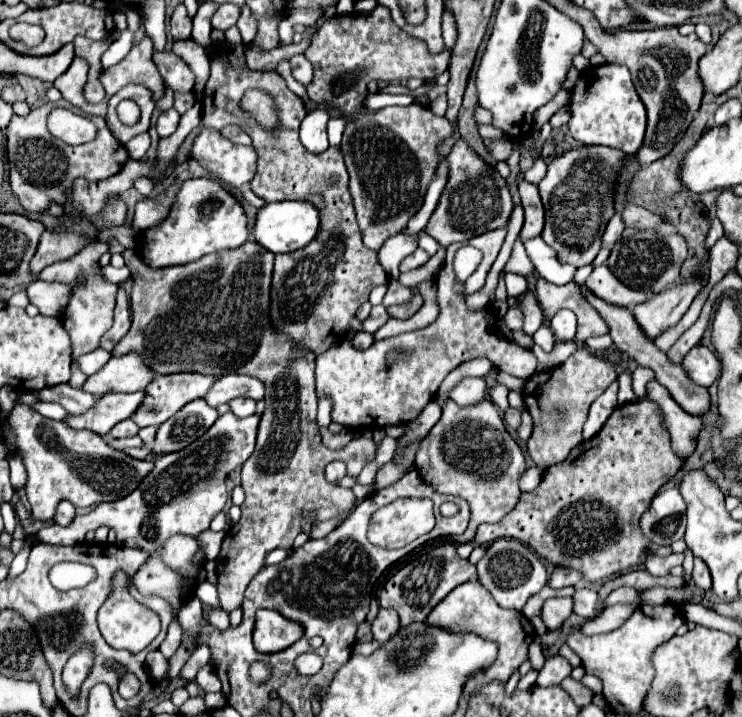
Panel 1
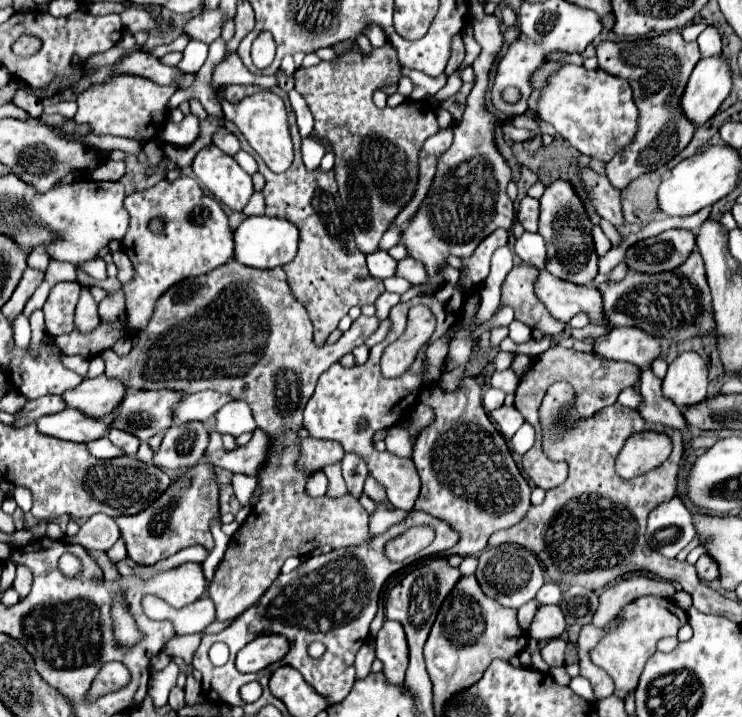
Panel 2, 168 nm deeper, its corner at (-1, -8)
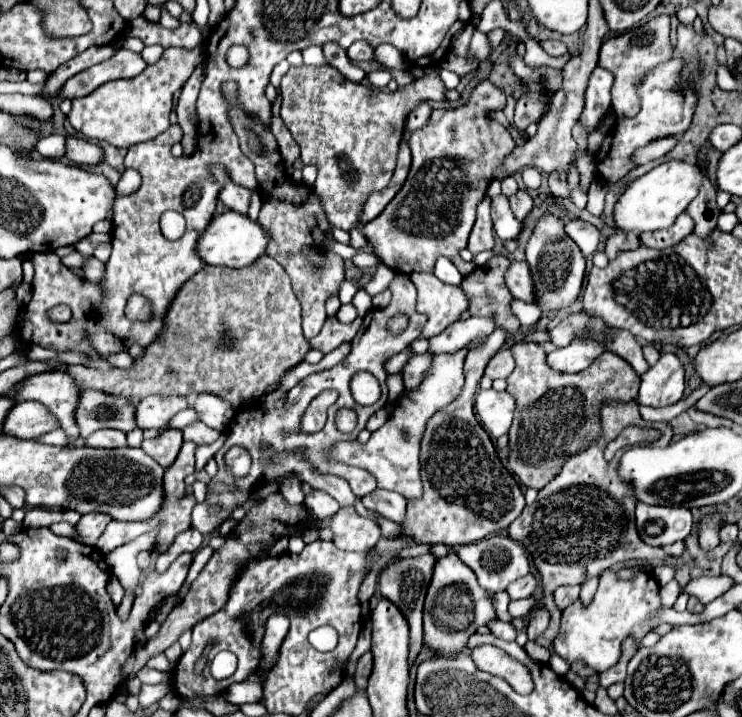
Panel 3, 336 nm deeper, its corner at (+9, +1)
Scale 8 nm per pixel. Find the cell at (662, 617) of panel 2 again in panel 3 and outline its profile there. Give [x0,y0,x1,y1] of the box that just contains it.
[554,569,716,673]

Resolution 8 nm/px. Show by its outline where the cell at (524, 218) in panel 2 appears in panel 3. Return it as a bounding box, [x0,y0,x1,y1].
[510,189,534,221]

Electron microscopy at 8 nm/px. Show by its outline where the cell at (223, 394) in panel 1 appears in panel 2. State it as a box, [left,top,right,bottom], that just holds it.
[174,390,232,424]

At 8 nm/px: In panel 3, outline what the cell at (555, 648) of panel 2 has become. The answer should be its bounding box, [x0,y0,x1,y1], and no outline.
[526,607,550,641]

